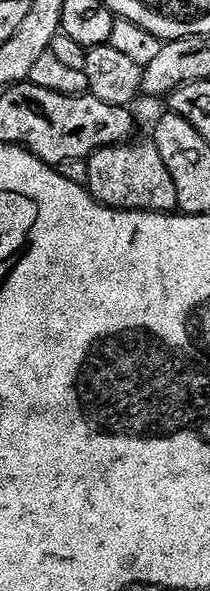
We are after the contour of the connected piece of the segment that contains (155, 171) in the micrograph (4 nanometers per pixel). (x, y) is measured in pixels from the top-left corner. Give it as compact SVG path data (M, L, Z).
M132 139L122 144L112 144L110 148L99 148L91 153L87 160L89 166L89 178L86 189L91 193L97 203L104 204L107 208L117 208L120 212L162 212L171 214L179 207L177 198L177 186L157 150L154 139L139 140Z

